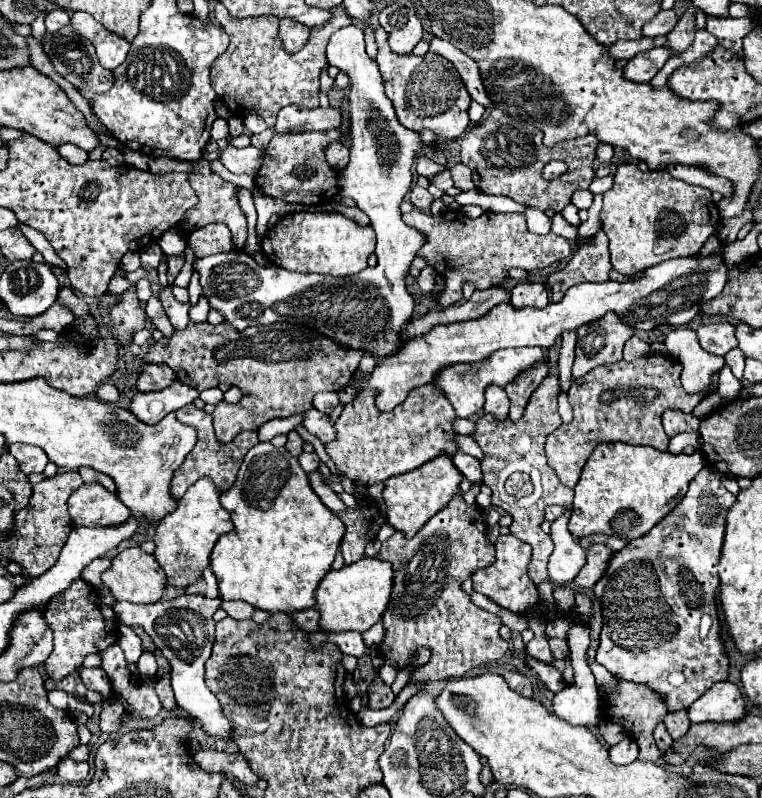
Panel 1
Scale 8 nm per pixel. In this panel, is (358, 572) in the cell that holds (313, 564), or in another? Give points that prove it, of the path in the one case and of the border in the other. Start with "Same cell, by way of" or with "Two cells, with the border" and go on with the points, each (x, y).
Two cells, with the border (316, 606), (316, 590), (319, 583), (332, 570)

